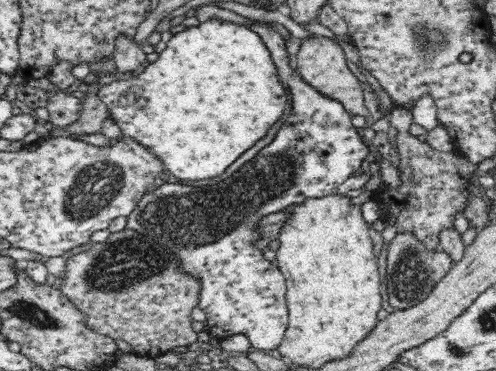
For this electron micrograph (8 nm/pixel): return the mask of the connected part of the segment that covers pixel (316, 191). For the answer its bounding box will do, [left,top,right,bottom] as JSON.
[127,25,369,350]

